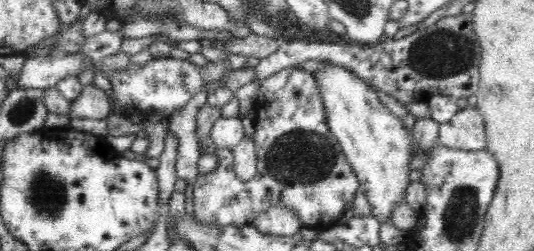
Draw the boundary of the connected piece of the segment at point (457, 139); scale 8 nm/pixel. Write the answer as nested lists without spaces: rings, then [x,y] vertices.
[[[467,106],[439,126],[438,142],[459,150],[486,150],[486,130],[483,115],[476,107]]]

